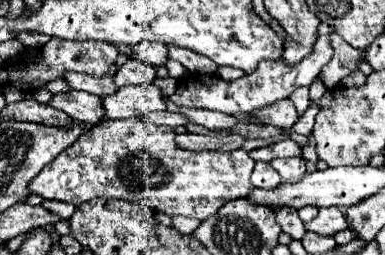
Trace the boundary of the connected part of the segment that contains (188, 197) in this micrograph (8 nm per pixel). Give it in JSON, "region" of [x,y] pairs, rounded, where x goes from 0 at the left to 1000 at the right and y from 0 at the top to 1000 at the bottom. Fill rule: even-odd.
{"region":[[[340,459],[314,475],[273,475],[247,506],[226,506],[184,576],[174,576],[164,600],[153,600],[153,616],[122,639],[122,655],[81,710],[81,749],[106,765],[112,780],[143,780],[190,804],[226,796],[242,773],[325,780],[418,827],[439,851],[475,843],[532,867],[538,851],[558,843],[579,796],[616,773],[642,773],[662,741],[652,718],[657,647],[657,624],[631,584],[600,600],[465,592],[465,576],[455,576],[455,529],[444,498],[403,490],[366,459]]]}

